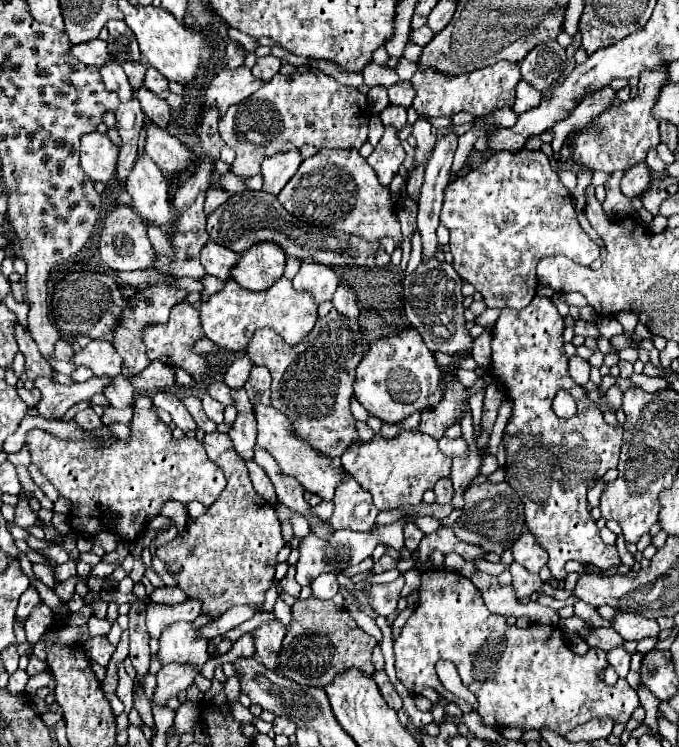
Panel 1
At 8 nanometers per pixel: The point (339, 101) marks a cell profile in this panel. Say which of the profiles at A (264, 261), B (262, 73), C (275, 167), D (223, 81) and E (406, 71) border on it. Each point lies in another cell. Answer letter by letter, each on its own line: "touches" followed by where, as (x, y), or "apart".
A: apart
B: touches (271, 78)
C: touches (275, 154)
D: touches (242, 101)
E: apart

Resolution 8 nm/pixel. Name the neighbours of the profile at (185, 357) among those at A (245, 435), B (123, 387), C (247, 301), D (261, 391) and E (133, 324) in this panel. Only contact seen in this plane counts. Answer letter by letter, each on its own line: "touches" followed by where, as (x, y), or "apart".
A: apart
B: apart
C: touches (200, 321)
D: apart
E: touches (156, 325)

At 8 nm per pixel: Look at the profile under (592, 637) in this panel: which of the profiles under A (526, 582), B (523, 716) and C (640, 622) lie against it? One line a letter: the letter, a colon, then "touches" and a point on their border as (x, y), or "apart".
A: apart
B: touches (598, 648)
C: touches (618, 633)

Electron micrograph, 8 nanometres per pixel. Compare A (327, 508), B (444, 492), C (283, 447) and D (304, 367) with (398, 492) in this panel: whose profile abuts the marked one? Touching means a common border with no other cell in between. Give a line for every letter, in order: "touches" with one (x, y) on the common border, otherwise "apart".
A: apart
B: touches (437, 480)
C: touches (343, 467)
D: touches (350, 446)

